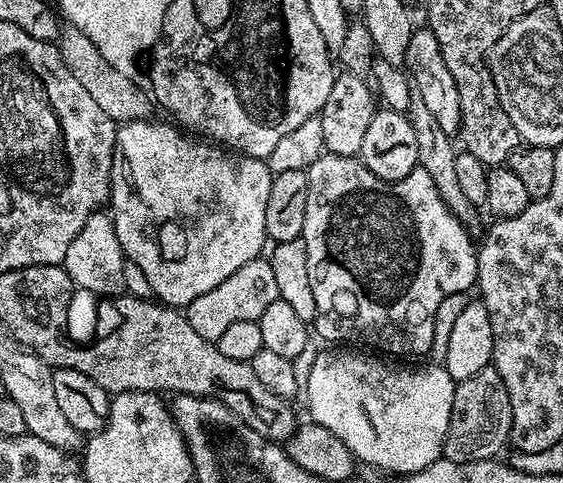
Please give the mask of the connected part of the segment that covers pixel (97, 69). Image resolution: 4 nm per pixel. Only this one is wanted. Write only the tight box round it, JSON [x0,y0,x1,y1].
[59,24,155,122]

